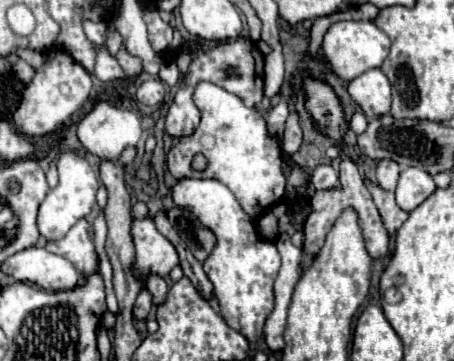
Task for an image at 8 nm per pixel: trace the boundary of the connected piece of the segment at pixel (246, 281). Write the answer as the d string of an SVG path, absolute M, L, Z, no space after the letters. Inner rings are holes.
M182 178L172 186L174 204L190 210L202 224L216 232L218 244L204 262L204 272L214 286L214 298L218 300L220 314L230 328L236 328L250 342L262 336L264 320L274 308L272 286L280 268L280 254L268 240L260 240L252 218L242 210L234 194L218 180Z

